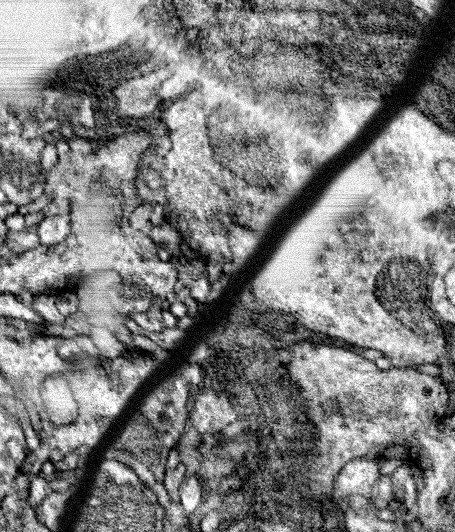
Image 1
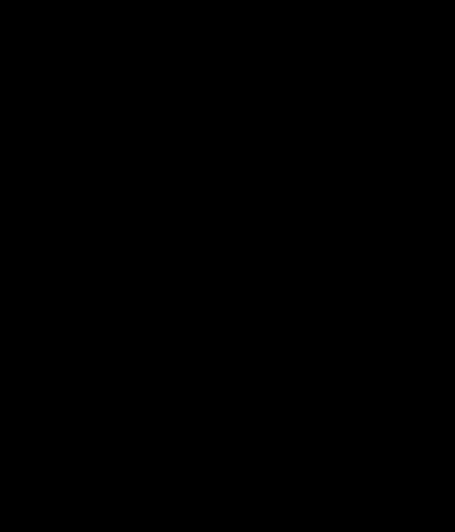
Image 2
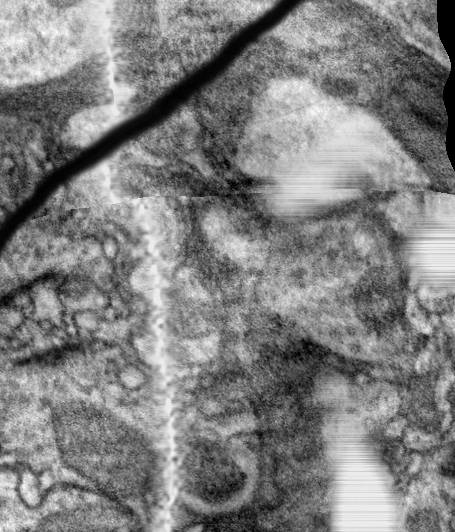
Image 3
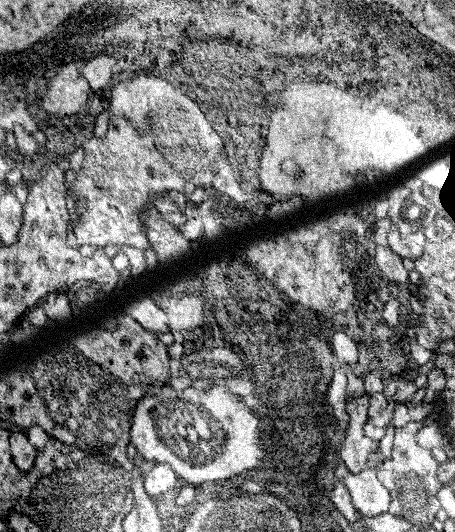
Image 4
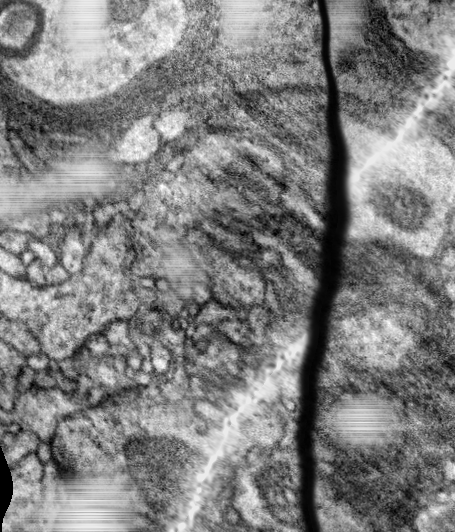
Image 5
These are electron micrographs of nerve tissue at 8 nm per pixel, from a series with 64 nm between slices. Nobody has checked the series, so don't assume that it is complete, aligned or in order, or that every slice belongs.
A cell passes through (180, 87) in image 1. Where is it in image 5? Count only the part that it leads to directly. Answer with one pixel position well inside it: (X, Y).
(171, 124)

